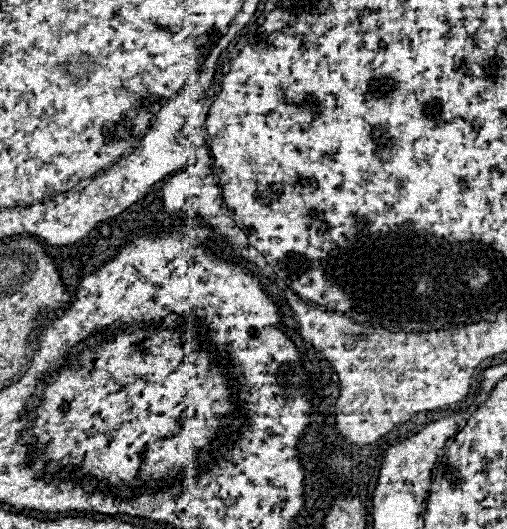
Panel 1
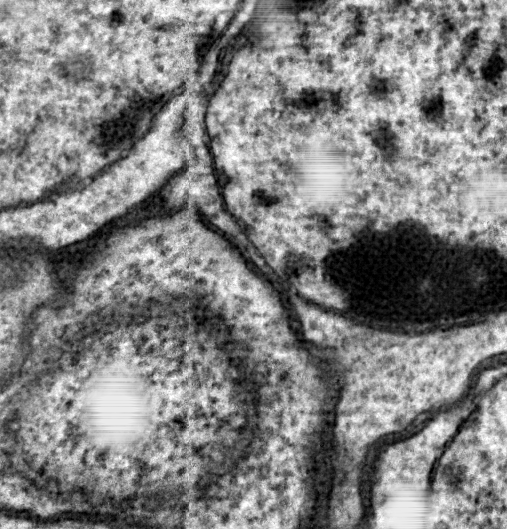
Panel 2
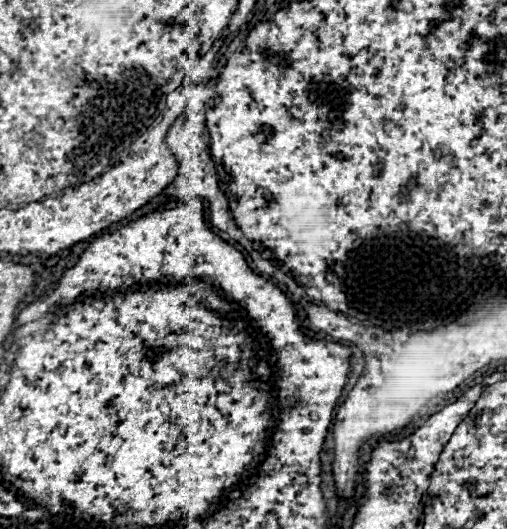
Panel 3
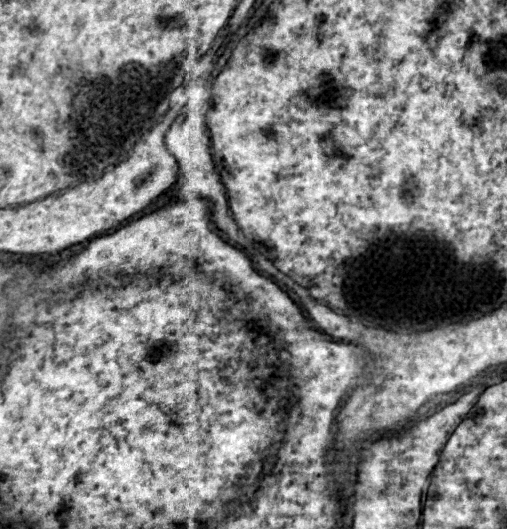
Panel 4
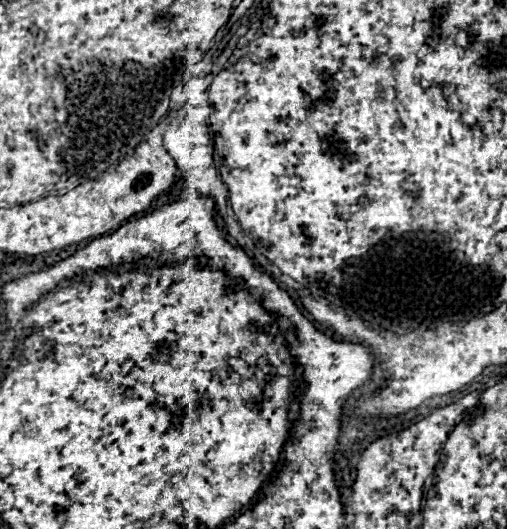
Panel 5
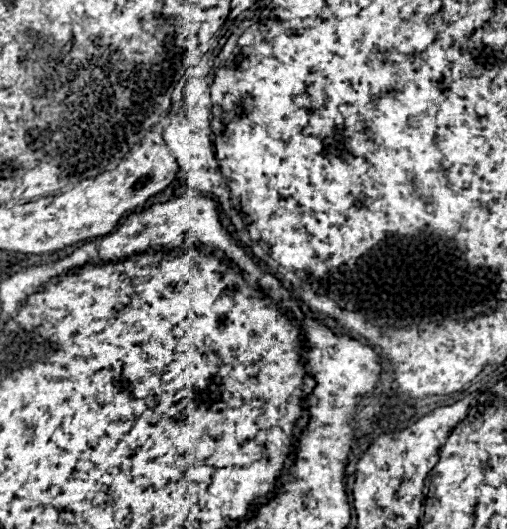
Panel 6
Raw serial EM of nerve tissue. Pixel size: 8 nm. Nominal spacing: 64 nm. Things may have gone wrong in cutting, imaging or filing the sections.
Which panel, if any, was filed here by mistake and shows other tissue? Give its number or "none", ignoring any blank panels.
none

